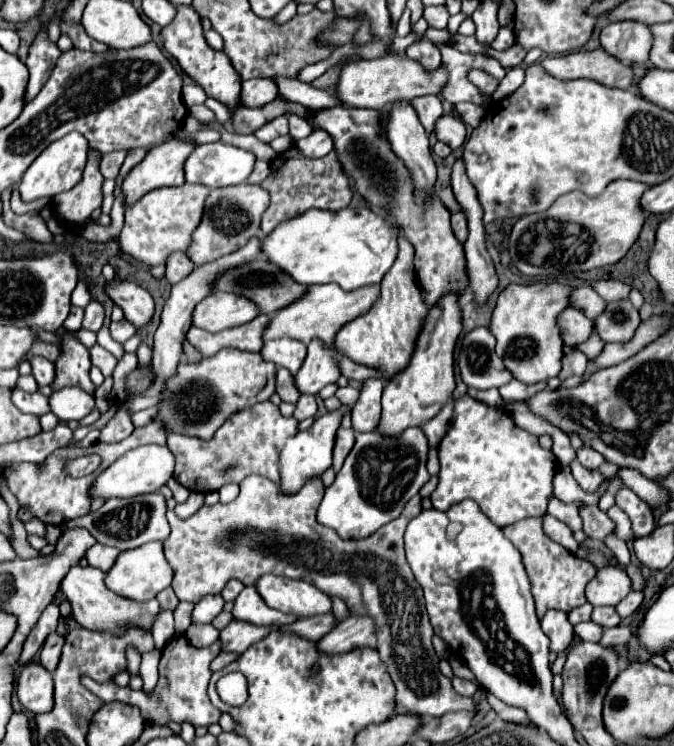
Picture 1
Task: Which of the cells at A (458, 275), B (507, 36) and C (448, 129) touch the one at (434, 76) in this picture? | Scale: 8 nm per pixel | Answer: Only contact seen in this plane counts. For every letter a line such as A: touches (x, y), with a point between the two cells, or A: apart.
A: touches (363, 107)
B: apart
C: apart

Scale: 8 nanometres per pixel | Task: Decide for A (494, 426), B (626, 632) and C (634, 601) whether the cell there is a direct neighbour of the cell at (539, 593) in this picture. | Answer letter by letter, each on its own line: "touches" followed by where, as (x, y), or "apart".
A: touches (521, 520)
B: apart
C: apart

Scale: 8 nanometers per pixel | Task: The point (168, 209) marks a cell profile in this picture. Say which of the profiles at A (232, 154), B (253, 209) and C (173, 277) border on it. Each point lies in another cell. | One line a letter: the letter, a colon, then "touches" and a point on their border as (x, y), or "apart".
A: touches (198, 183)
B: touches (200, 221)
C: touches (173, 252)

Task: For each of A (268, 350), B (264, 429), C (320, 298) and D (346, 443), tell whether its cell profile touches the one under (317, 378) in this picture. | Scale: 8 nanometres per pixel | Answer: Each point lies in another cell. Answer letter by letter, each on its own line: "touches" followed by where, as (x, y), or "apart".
A: touches (303, 360)
B: apart
C: touches (321, 341)
D: apart

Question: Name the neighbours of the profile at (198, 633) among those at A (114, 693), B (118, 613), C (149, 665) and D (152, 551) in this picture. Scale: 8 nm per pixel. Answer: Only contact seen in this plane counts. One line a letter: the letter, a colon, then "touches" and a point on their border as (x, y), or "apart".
A: touches (198, 646)
B: apart
C: apart
D: apart

